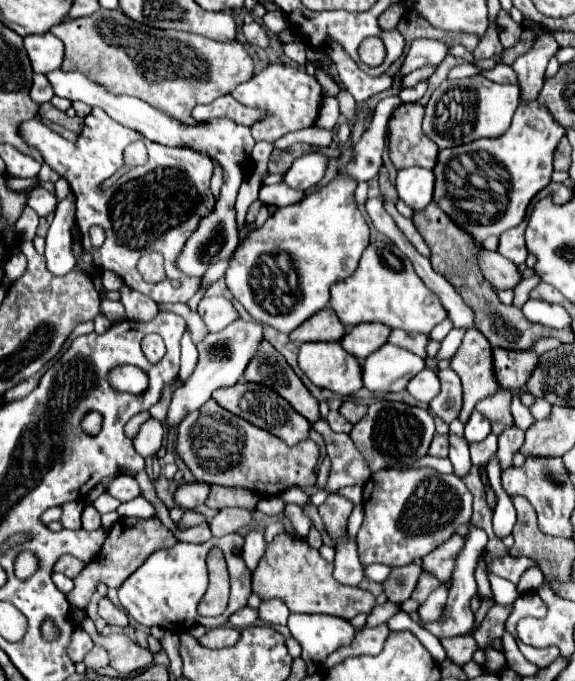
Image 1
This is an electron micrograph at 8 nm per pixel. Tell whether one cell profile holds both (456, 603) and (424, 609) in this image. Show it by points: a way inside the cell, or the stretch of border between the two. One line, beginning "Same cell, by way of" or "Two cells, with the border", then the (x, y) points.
Two cells, with the border (418, 611), (419, 616), (421, 617), (421, 620), (424, 621), (424, 623), (432, 623), (432, 621), (440, 619), (451, 587), (450, 581)

